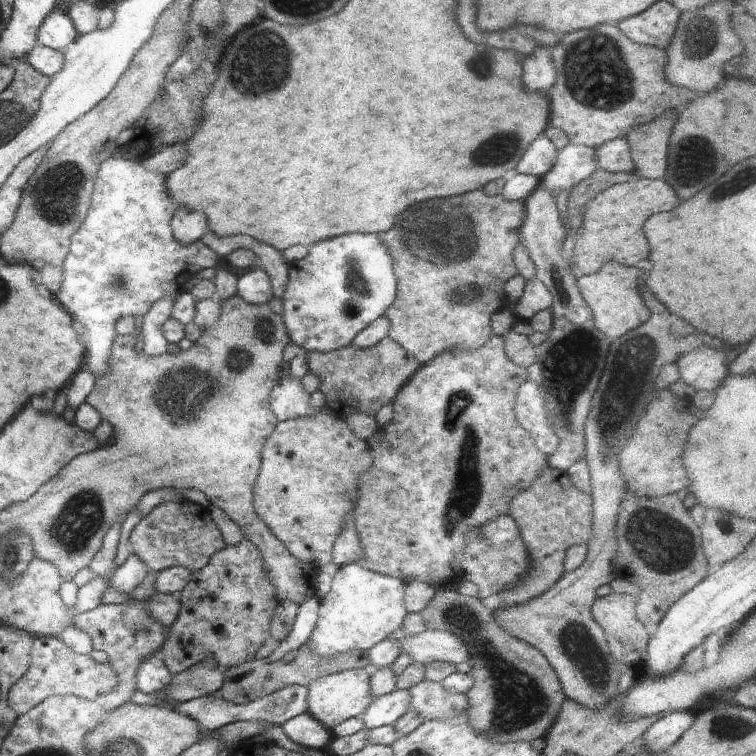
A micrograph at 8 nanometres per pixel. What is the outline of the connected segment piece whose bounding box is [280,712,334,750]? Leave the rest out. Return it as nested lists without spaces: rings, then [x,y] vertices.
[[[308,712],[287,720],[280,727],[294,742],[316,750],[328,746],[331,738],[334,738],[332,730],[326,728]]]

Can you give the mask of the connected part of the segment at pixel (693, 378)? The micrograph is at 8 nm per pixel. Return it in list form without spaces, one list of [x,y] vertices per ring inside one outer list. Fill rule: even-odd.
[[[702,348],[702,354],[690,352],[678,360],[678,368],[688,386],[712,392],[728,376],[728,360],[722,350]]]

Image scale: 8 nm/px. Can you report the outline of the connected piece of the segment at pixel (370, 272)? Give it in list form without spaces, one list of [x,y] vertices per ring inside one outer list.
[[[346,234],[314,244],[304,260],[290,264],[290,280],[282,293],[284,321],[288,336],[296,346],[306,351],[332,352],[348,346],[354,337],[373,320],[382,317],[394,304],[397,295],[397,276],[393,256],[376,234]]]

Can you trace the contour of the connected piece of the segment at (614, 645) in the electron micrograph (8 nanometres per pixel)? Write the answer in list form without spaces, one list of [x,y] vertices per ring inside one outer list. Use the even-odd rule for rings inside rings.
[[[610,592],[606,596],[597,597],[592,603],[592,616],[602,627],[610,646],[610,652],[616,660],[622,660],[624,664],[636,666],[644,662],[644,654],[649,643],[650,635],[647,633],[646,625],[635,610],[636,596],[626,593]]]

